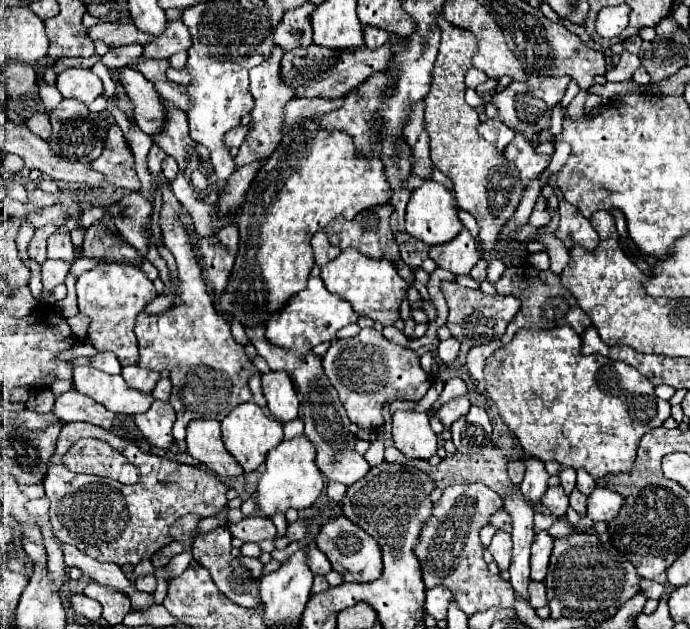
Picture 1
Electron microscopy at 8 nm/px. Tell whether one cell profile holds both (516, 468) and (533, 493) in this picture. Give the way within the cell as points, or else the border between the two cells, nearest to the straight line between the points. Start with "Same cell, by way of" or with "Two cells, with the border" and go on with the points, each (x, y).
Two cells, with the border (518, 489), (520, 485), (523, 483), (526, 470), (525, 464), (523, 464), (522, 459)

